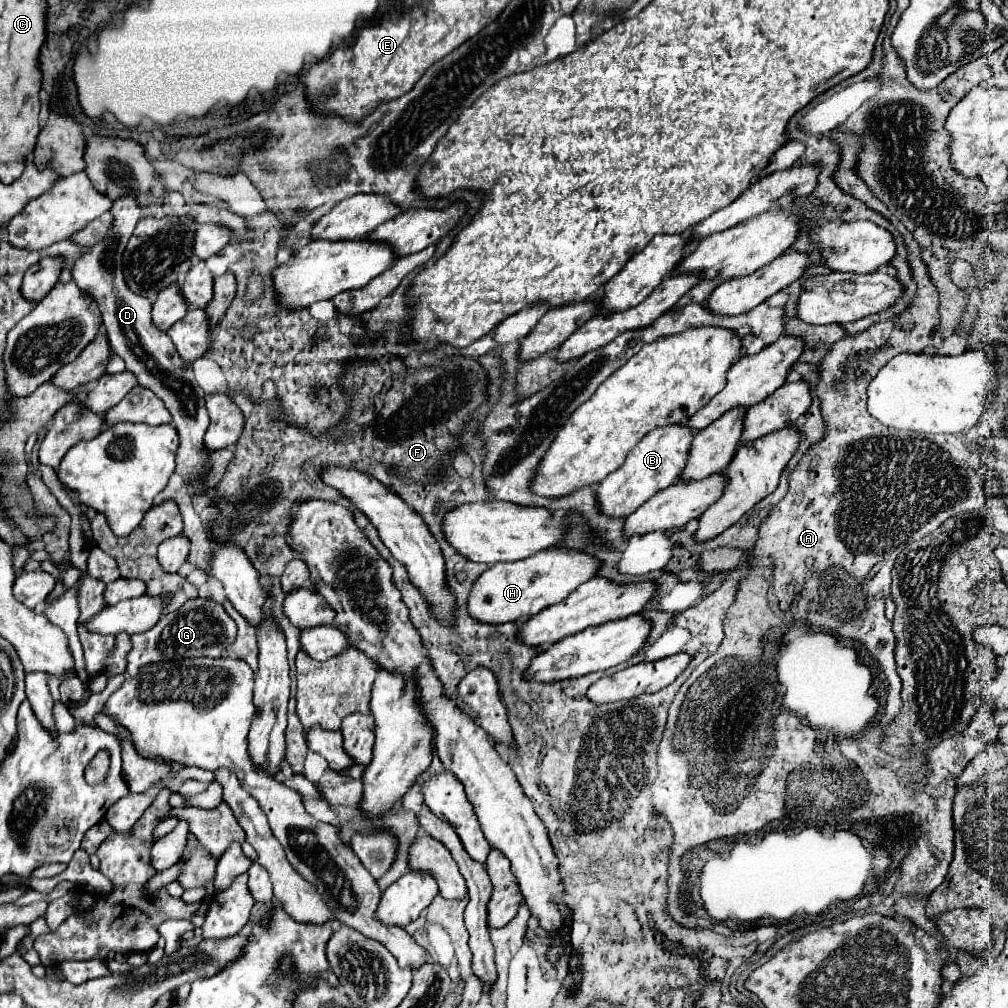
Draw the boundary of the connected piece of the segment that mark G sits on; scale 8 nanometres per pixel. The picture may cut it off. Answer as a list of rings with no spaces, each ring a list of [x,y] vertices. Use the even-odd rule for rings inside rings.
[[[197,596],[187,600],[179,610],[161,616],[151,630],[131,636],[133,650],[131,650],[131,658],[127,660],[127,674],[135,676],[139,674],[141,666],[149,662],[159,662],[159,660],[183,660],[193,656],[219,658],[223,656],[227,646],[235,642],[235,638],[237,638],[237,624],[225,612],[223,604],[211,598]]]

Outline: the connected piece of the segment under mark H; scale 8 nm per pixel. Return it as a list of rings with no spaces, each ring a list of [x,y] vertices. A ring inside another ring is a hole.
[[[551,548],[519,562],[499,562],[489,566],[469,594],[469,612],[487,624],[527,620],[543,608],[565,600],[577,586],[599,574],[601,560],[573,548]]]

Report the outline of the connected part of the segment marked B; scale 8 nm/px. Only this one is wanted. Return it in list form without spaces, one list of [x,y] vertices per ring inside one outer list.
[[[669,424],[651,430],[627,456],[627,460],[611,472],[601,484],[595,488],[599,506],[609,516],[629,516],[635,512],[643,502],[647,502],[655,492],[671,486],[681,478],[683,468],[687,466],[691,442],[697,430],[689,428],[687,424]]]

